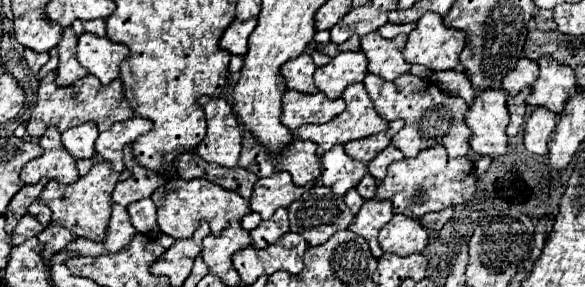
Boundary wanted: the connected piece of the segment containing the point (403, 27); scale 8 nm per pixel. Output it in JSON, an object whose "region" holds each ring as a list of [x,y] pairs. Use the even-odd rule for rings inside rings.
{"region":[[[410,22],[410,24],[384,24],[380,30],[378,30],[378,34],[382,36],[382,38],[394,38],[394,36],[398,36],[398,34],[408,34],[412,28],[414,28],[416,24],[414,22]]]}

